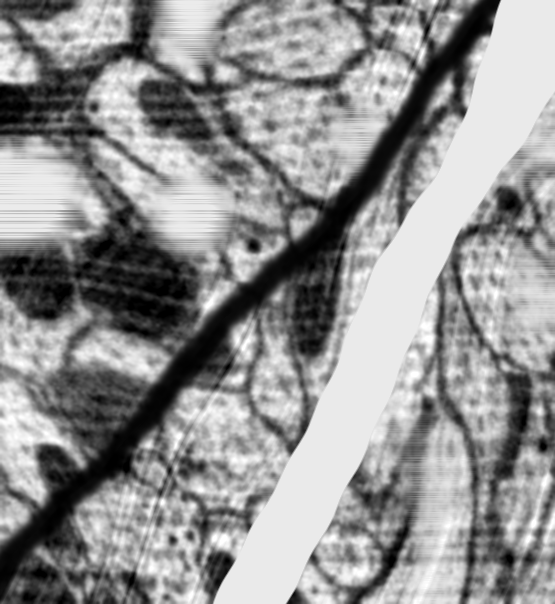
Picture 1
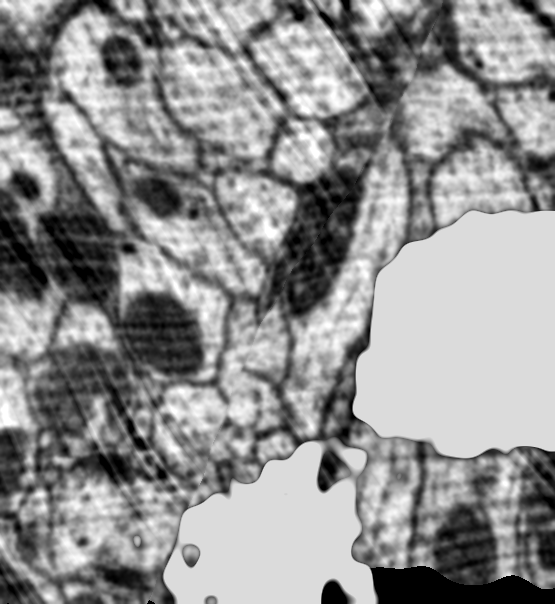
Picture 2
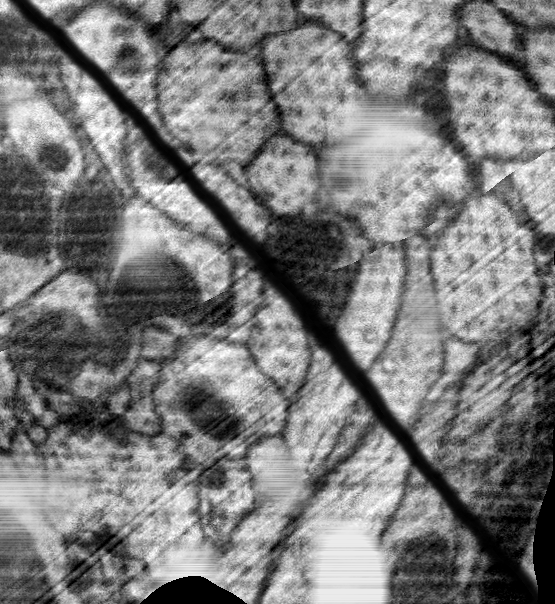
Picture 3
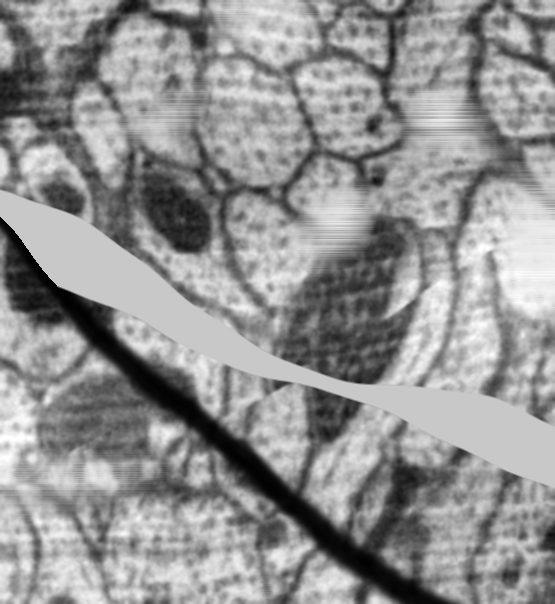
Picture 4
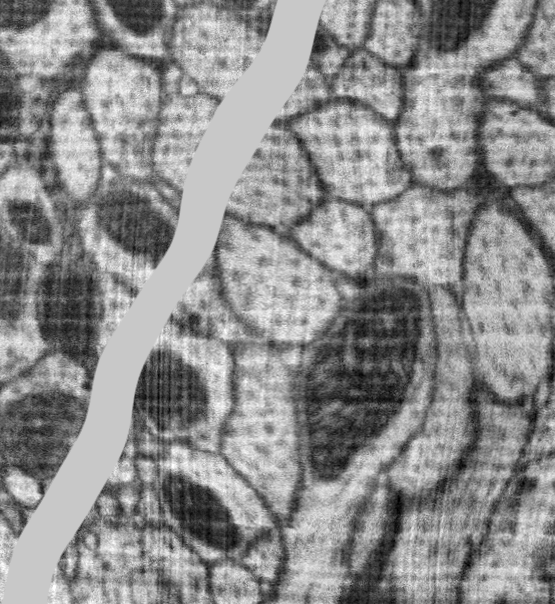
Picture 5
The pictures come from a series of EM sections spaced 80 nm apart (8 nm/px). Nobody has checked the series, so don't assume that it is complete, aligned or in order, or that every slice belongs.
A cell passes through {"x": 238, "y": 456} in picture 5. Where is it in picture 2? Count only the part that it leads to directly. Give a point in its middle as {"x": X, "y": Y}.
{"x": 263, "y": 340}

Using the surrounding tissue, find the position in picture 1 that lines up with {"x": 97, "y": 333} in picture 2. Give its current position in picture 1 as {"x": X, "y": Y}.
{"x": 138, "y": 368}

